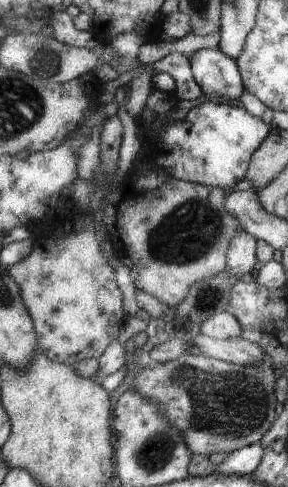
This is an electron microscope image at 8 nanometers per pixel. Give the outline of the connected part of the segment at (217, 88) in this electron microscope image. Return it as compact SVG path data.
M217 49L197 50L189 56L188 61L193 80L203 95L211 92L229 100L243 94L244 87L234 60Z

